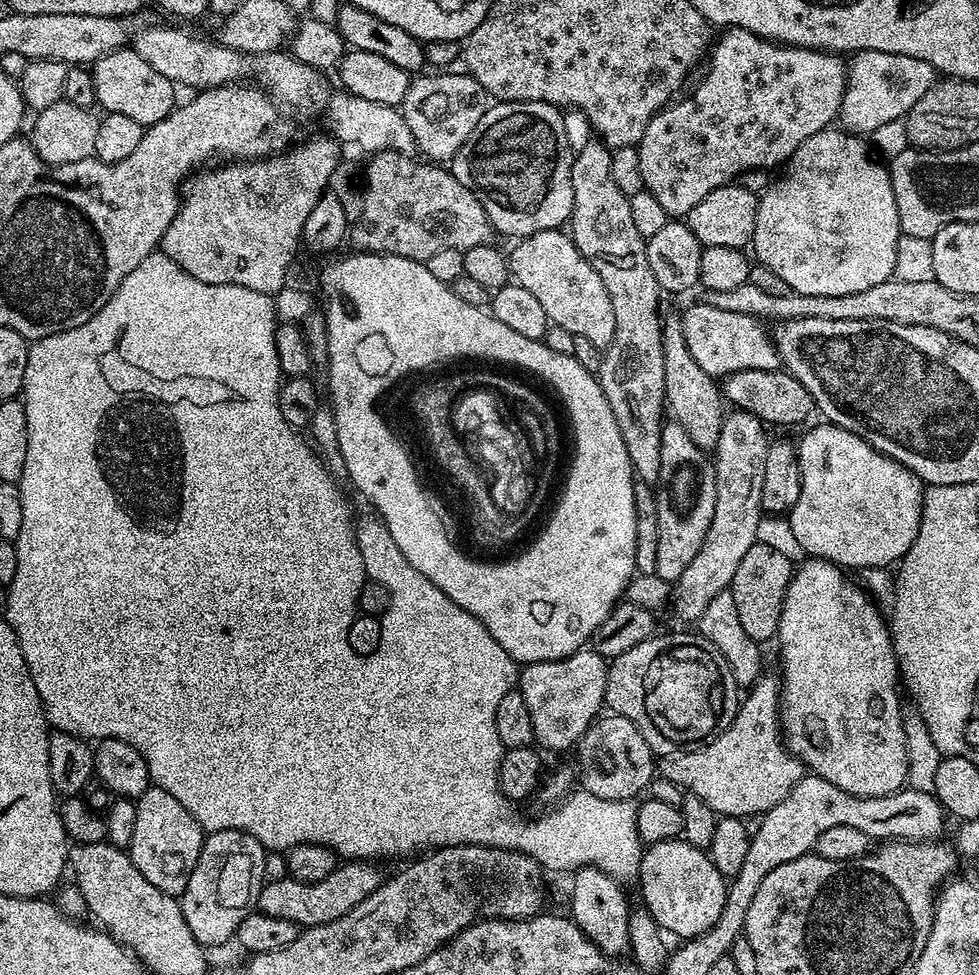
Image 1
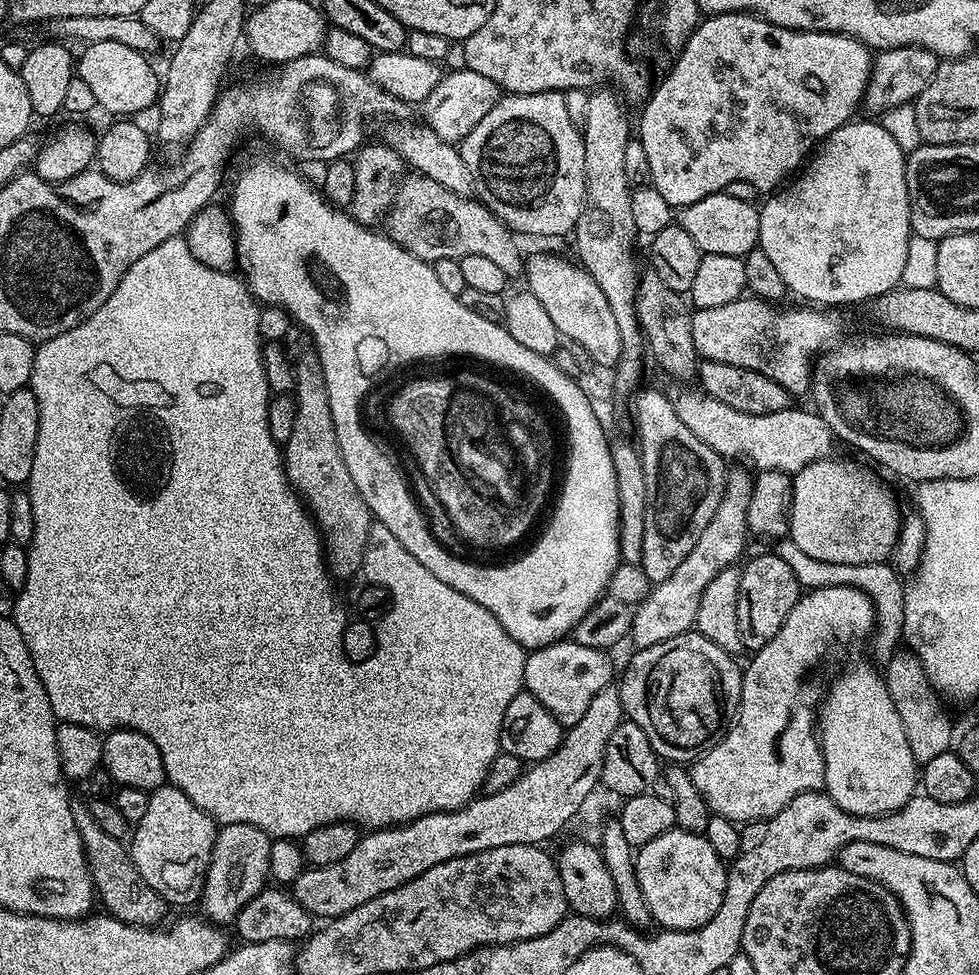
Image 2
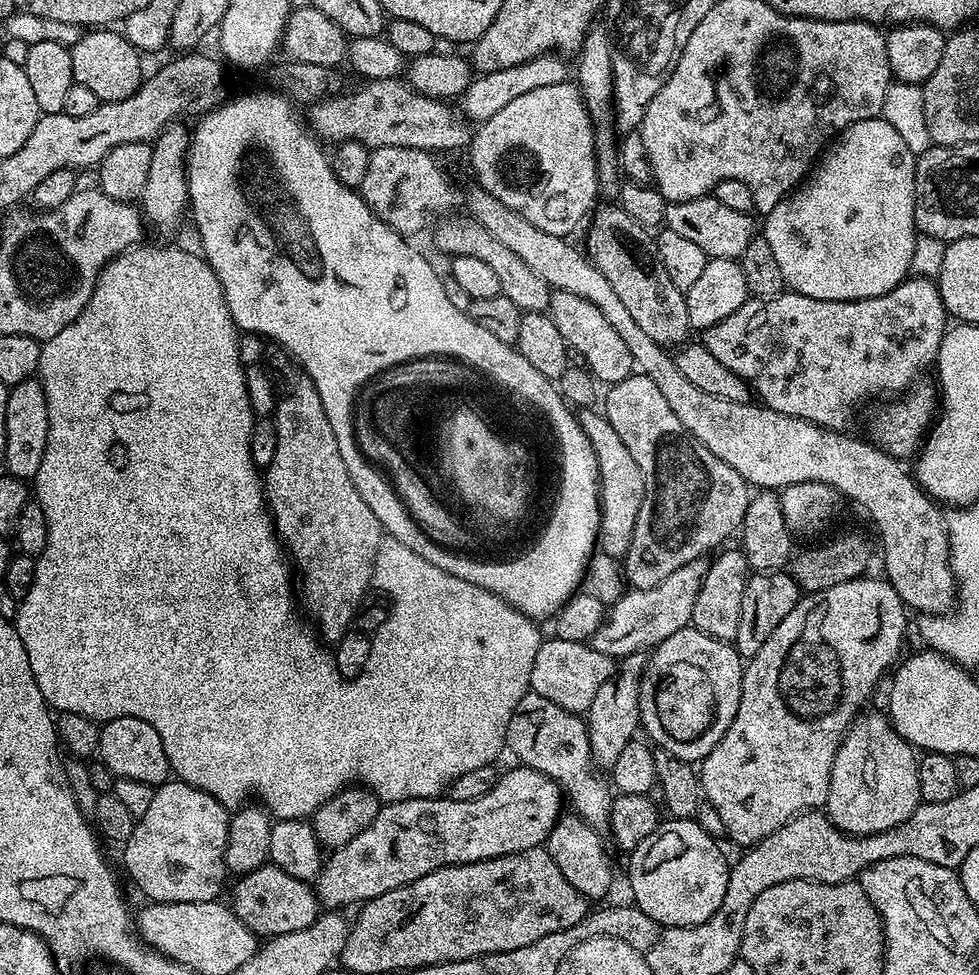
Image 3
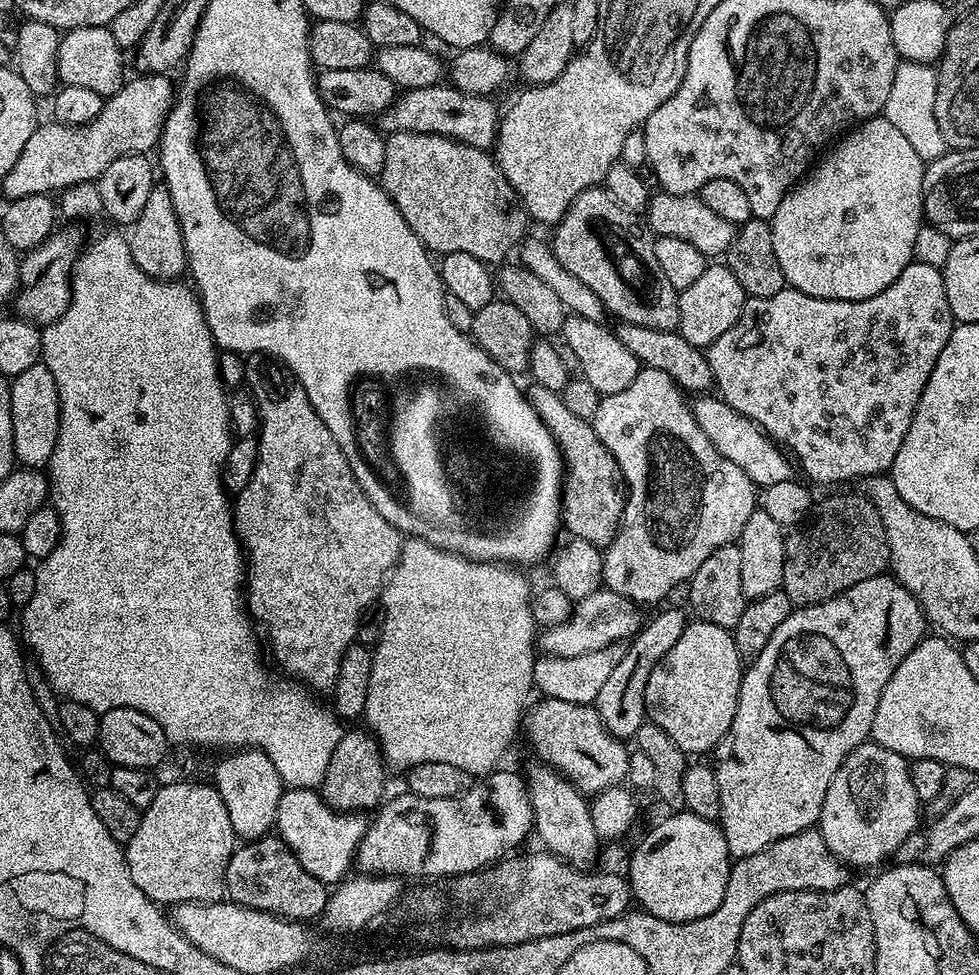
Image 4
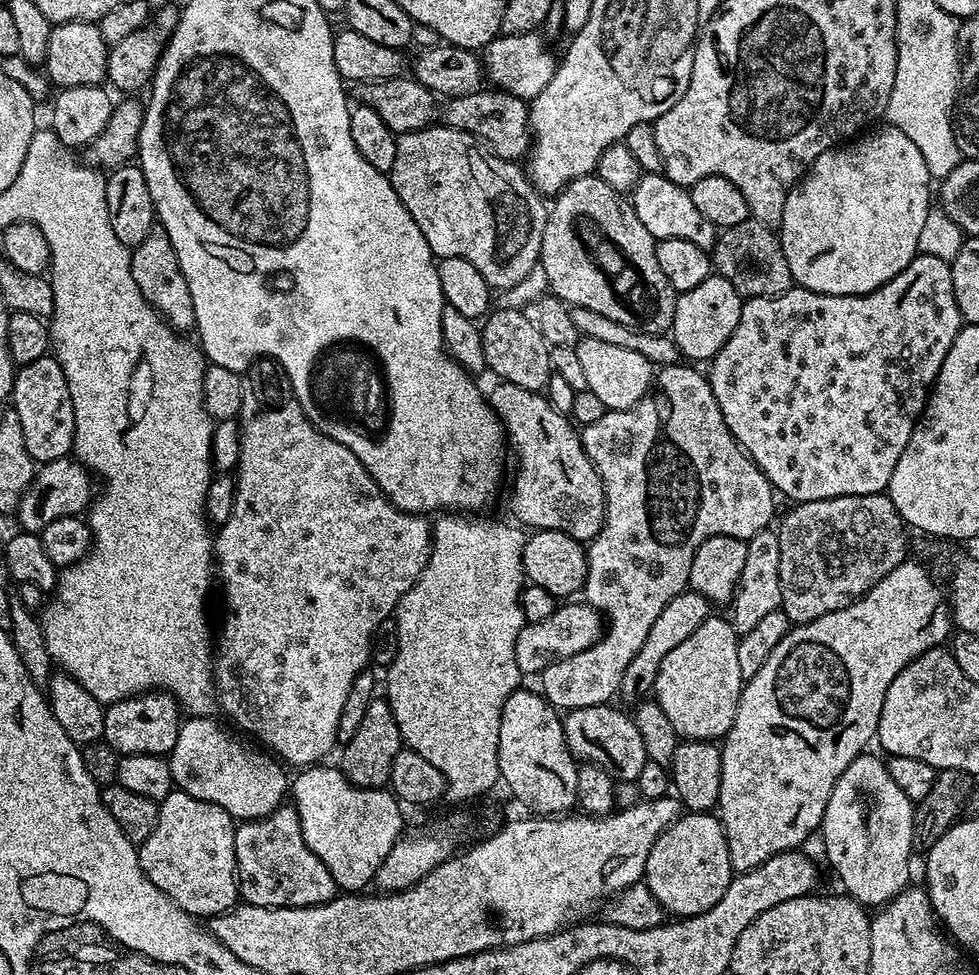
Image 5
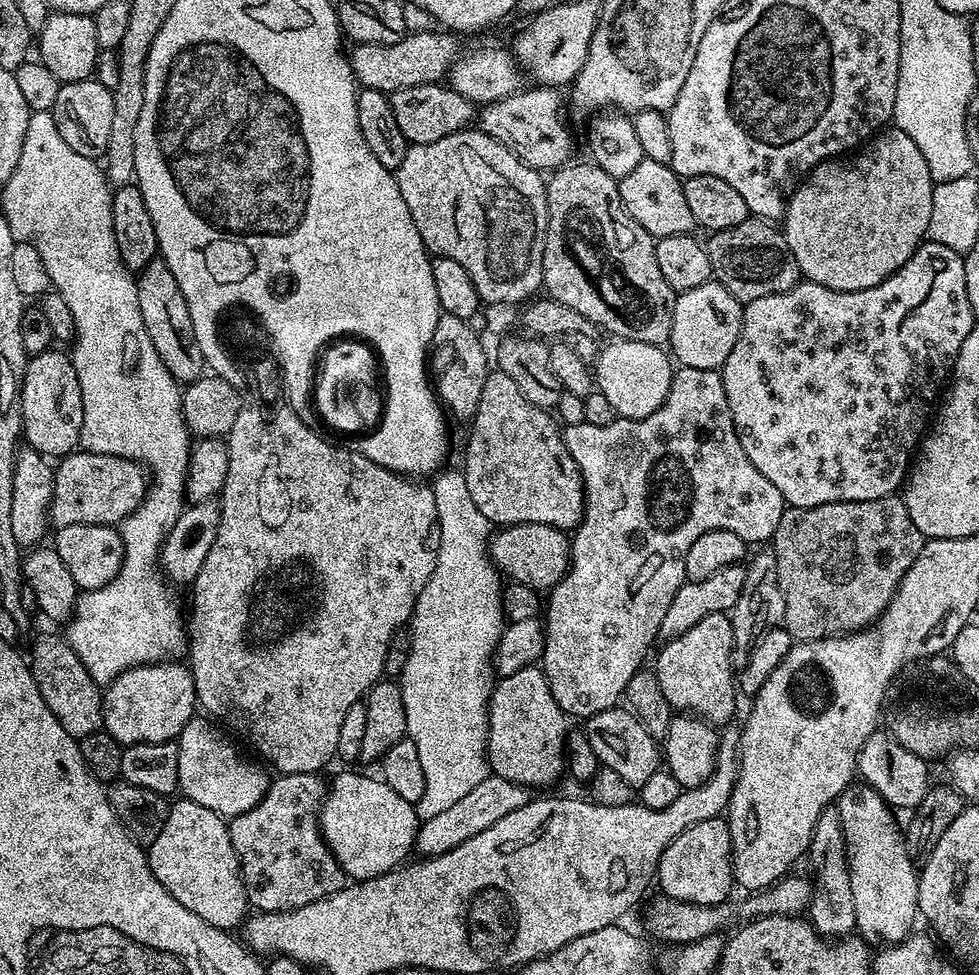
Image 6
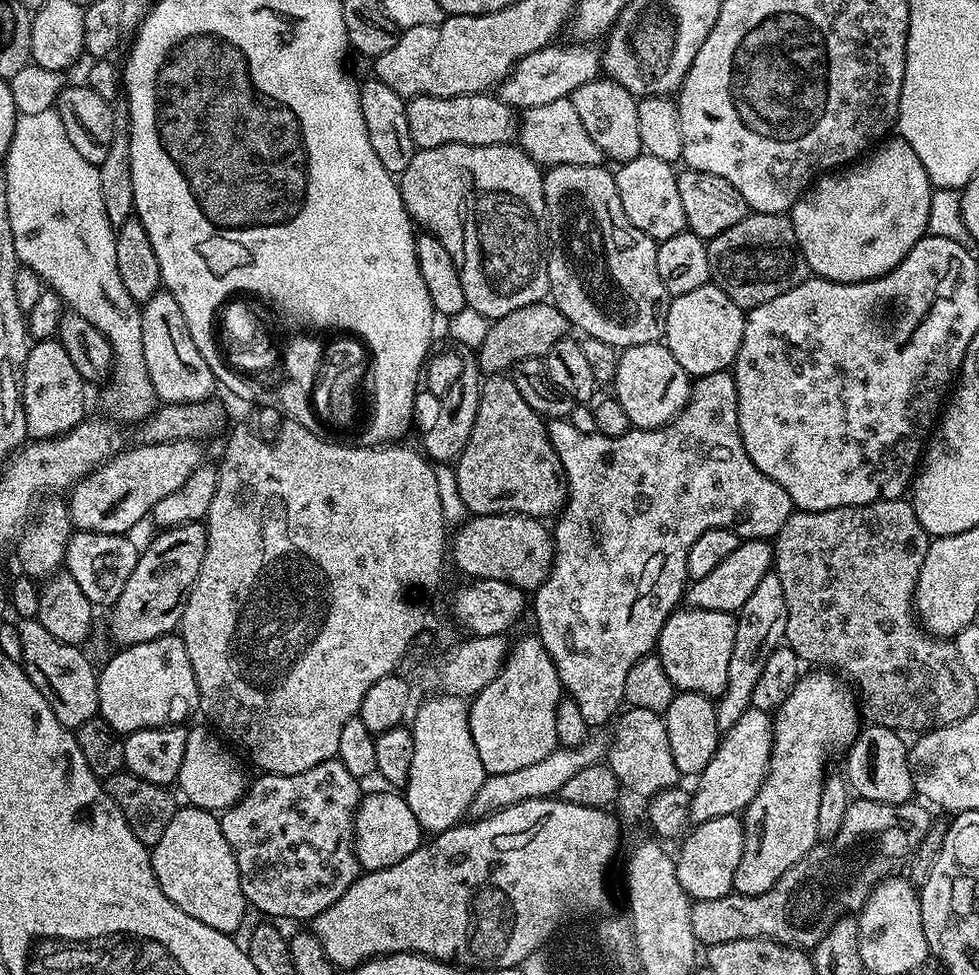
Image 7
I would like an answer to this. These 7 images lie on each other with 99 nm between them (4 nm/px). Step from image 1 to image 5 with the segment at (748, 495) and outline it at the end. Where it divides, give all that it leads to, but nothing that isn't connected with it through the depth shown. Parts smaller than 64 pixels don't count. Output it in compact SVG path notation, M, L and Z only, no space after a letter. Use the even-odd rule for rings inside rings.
M576 602L561 603L554 608L548 618L540 622L525 623L524 629L518 634L518 642L514 642L514 662L518 662L518 670L525 677L535 677L544 672L546 666L550 666L555 660L582 654L582 650L600 641L606 628L600 613L587 602L572 603Z

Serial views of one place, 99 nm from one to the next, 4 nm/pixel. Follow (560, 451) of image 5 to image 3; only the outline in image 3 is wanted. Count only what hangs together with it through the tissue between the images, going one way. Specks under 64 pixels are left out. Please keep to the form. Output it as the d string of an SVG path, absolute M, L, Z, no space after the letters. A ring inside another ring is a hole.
M582 408L576 412L576 421L594 446L600 475L600 529L596 531L599 551L610 558L623 561L630 550L634 538L634 522L638 522L638 510L642 510L642 498L646 494L646 482L638 462L630 455L630 450L618 438L618 430L599 411Z

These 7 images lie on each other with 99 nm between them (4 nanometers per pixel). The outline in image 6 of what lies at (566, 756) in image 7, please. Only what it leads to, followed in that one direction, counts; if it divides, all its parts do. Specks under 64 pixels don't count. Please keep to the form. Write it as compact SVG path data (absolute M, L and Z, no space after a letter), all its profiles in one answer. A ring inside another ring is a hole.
M495 774L488 775L470 794L465 794L454 806L442 810L442 814L434 814L434 818L423 821L419 832L416 833L415 851L421 857L427 858L444 854L446 850L454 850L454 846L462 846L466 838L474 838L474 834L482 834L482 830L494 826L498 818L506 818L506 814L514 814L514 810L522 810L533 800L534 796L522 784L515 784L506 778Z

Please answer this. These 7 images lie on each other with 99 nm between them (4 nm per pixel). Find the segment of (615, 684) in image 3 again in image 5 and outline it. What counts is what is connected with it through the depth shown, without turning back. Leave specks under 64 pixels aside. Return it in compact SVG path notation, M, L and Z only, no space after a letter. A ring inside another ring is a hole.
M685 590L670 598L670 602L666 602L666 606L662 609L662 614L658 614L654 626L650 626L646 642L642 642L638 654L634 654L634 659L630 661L630 666L626 666L626 674L622 674L620 683L619 699L632 700L631 702L645 699L655 689L658 666L662 666L662 658L666 658L666 654L674 650L674 646L686 642L686 638L690 638L690 634L694 634L694 630L698 630L698 626L702 626L702 622L706 622L709 615L708 600L697 592Z

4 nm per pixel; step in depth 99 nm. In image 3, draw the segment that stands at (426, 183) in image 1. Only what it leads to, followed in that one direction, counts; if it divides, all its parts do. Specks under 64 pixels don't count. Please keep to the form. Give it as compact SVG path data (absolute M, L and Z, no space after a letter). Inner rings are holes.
M452 218L441 219L435 225L435 228L437 227L436 244L445 252L445 257L469 256L486 262L494 270L495 276L498 277L500 295L508 296L510 302L514 302L514 306L520 308L521 313L547 313L552 292L548 284L542 282L542 278L538 278L538 274L534 274L534 270L530 270L530 266L526 266L526 262L522 262L522 258L518 258L518 254L514 254L502 242L498 242L498 238L494 238L494 234L490 234L490 230L486 230L477 220L471 218L448 219Z

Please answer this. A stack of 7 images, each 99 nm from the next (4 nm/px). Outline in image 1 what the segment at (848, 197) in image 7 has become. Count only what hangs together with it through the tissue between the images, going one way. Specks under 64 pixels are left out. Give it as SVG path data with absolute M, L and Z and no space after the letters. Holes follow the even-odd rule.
M843 127L818 130L818 134L810 134L810 138L794 150L783 169L784 176L777 180L775 177L759 197L751 251L754 256L756 251L755 259L774 270L793 292L841 296L893 279L895 254L902 235L898 206L894 206L894 186L888 169L872 157L871 151L863 135L845 132Z

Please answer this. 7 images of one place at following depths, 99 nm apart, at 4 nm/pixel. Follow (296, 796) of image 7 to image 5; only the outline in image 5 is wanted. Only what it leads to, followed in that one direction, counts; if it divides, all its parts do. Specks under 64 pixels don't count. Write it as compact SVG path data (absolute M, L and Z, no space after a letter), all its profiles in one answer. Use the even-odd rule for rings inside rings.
M281 806L269 816L237 823L234 854L238 896L243 903L263 908L309 908L338 895L330 870L302 838L295 807Z

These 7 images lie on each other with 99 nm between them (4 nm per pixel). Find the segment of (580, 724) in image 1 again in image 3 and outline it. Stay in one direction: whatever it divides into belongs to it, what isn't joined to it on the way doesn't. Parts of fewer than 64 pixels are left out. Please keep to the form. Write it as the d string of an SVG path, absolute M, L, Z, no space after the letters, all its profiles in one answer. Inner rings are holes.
M587 643L557 647L541 646L538 650L538 658L534 658L534 670L530 670L531 691L542 694L542 698L550 698L550 702L562 706L562 710L587 713L590 702L594 702L594 694L598 694L602 682L610 678L617 661L611 656L594 651Z

